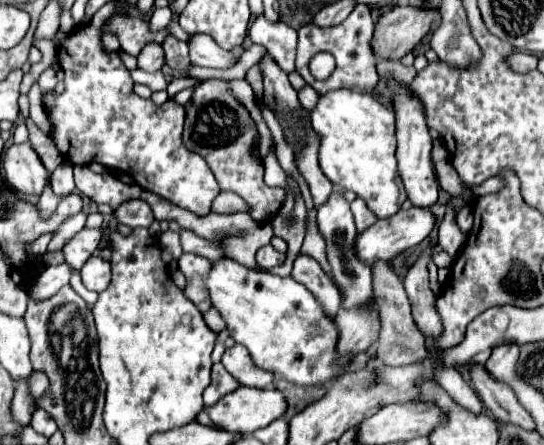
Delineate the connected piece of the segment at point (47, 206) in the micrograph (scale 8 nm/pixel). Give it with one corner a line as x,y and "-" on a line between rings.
48,187
48,189
44,189
42,197
40,197
40,199
38,199
38,203
36,203
36,211
38,211
38,215
40,215
42,219
50,219
50,217
52,217
52,213
56,211
56,207
58,207
58,203
60,203
62,199
64,199
64,197
54,195
50,187

